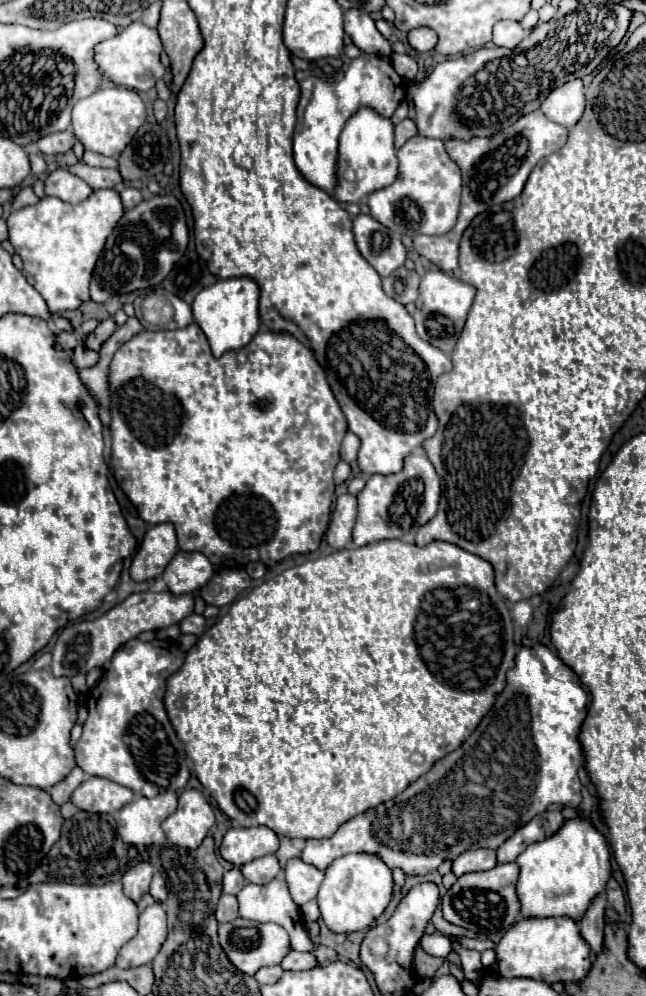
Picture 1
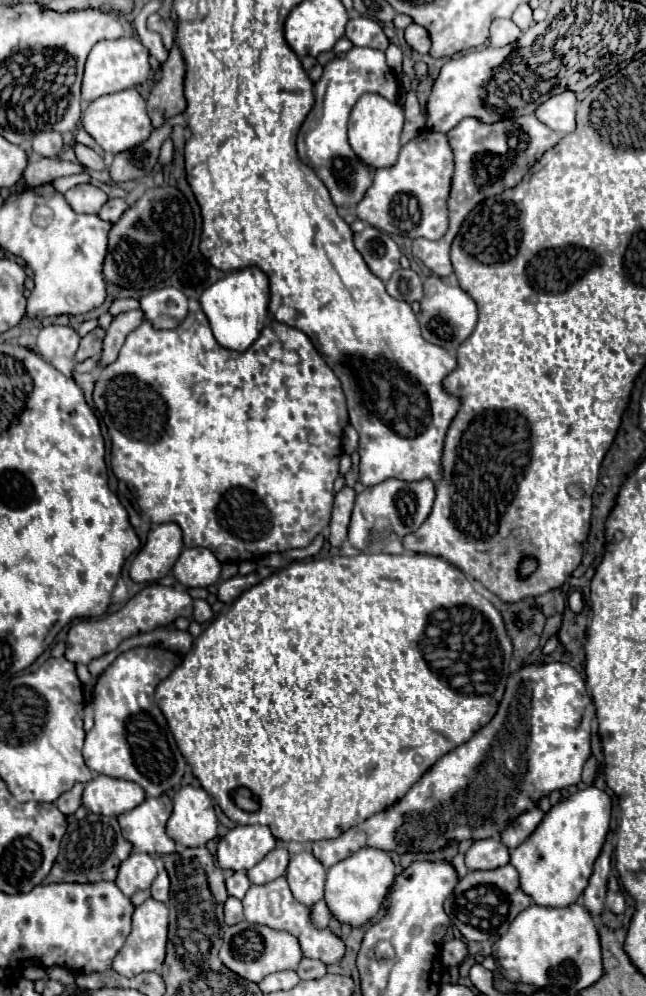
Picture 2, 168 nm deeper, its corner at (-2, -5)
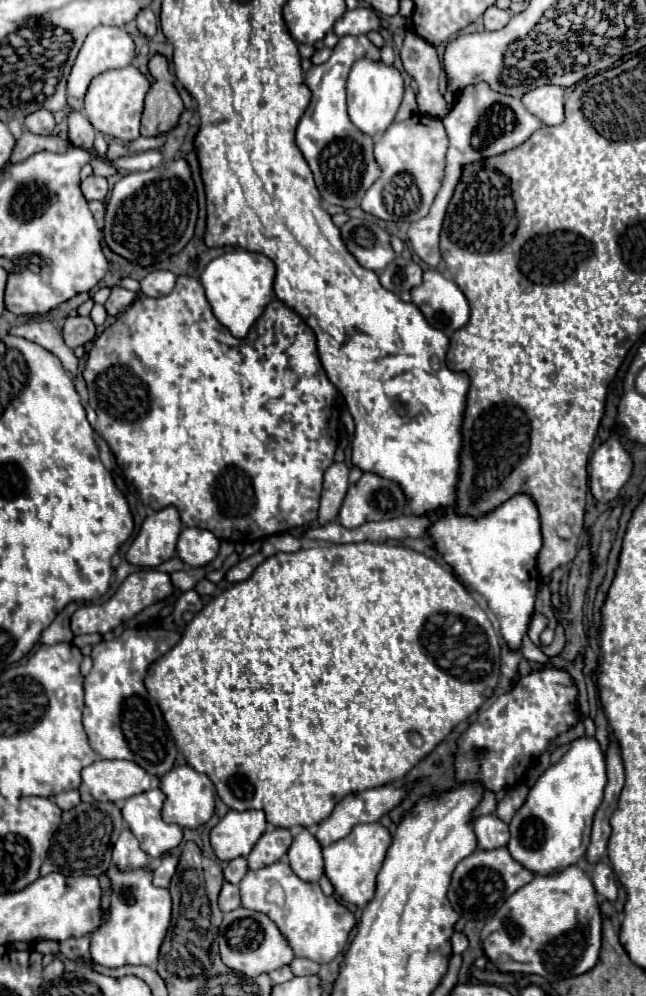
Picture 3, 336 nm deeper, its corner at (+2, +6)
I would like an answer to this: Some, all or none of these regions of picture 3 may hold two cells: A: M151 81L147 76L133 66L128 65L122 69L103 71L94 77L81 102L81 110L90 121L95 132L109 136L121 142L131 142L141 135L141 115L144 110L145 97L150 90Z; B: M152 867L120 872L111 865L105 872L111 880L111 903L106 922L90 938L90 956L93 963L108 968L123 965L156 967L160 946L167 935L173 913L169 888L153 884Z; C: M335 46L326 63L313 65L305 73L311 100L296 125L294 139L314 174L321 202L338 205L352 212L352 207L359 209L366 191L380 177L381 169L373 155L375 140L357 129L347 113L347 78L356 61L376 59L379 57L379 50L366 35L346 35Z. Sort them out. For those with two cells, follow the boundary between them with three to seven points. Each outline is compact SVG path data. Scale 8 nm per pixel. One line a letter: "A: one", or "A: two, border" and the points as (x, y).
A: one
B: one
C: one

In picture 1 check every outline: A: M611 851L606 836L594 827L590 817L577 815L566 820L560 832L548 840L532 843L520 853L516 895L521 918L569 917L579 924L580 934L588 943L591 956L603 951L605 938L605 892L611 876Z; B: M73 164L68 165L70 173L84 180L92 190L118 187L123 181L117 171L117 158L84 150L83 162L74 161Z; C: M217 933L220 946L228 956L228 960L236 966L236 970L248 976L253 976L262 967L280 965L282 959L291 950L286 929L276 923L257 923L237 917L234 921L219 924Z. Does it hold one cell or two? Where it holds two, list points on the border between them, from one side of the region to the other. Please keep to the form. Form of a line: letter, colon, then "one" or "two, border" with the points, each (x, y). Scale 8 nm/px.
A: two, border (604, 894), (600, 894), (587, 907), (583, 916), (578, 921), (579, 923)
B: two, border (83, 162), (91, 166), (116, 169)
C: one

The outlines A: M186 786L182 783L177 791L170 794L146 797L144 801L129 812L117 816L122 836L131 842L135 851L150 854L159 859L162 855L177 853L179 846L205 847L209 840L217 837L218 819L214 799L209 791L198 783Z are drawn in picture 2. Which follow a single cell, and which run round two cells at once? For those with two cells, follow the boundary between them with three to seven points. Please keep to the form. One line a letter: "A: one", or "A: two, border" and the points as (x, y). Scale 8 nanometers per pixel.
A: two, border (171, 795), (172, 809), (166, 821), (165, 832), (178, 846)

